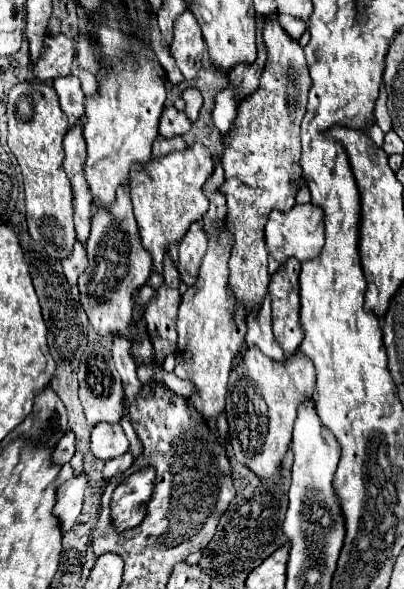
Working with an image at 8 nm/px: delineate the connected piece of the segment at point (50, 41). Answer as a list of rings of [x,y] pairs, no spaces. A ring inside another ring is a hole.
[[[49,34],[45,36],[41,58],[33,62],[33,76],[41,82],[59,76],[69,76],[73,60],[75,60],[73,40],[65,34]]]

